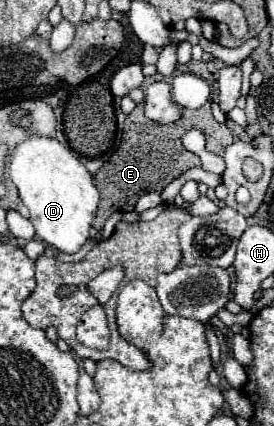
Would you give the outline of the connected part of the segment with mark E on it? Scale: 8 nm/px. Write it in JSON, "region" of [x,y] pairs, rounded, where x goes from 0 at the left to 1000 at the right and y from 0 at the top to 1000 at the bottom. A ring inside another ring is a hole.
{"region":[[[507,242],[478,268],[456,277],[449,324],[427,357],[398,371],[391,385],[354,404],[347,432],[361,441],[365,474],[358,498],[339,516],[339,531],[361,540],[376,535],[383,516],[427,495],[474,498],[493,474],[536,451],[588,451],[624,423],[639,423],[661,404],[734,390],[726,366],[675,352],[661,338],[661,322],[693,300],[734,300],[752,315],[752,347],[763,357],[814,366],[821,347],[850,333],[843,305],[821,291],[799,291],[770,261],[770,249],[748,244],[726,256],[664,254],[664,275],[624,296],[580,296],[551,286],[526,268],[526,244]]]}

